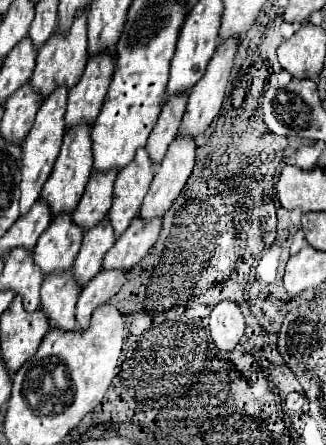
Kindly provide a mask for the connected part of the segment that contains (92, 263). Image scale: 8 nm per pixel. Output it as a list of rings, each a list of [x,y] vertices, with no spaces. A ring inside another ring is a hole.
[[[105,217],[101,223],[85,231],[81,251],[73,263],[75,279],[81,285],[87,285],[101,271],[103,257],[113,247],[113,243],[115,243],[115,233],[109,223],[109,217]]]

